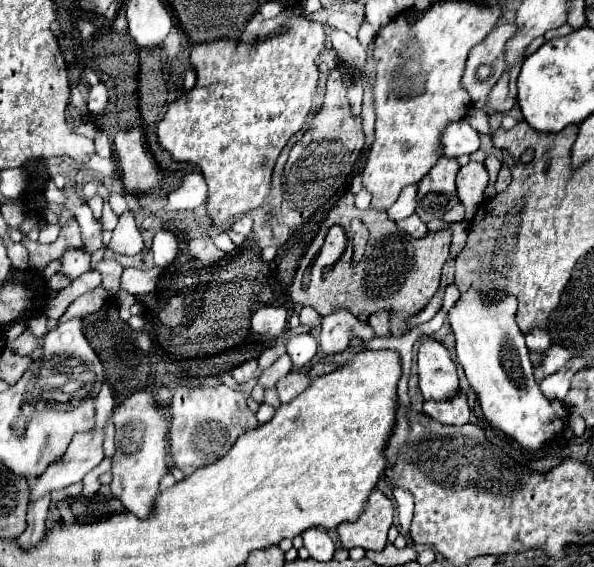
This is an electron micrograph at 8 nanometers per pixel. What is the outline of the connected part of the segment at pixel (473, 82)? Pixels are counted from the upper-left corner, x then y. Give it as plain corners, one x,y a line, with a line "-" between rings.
509,23
499,25
469,53
463,85
471,95
473,107
477,109
487,107
487,97
493,85
507,69
505,43
513,37
513,33
515,33
515,25
509,25

